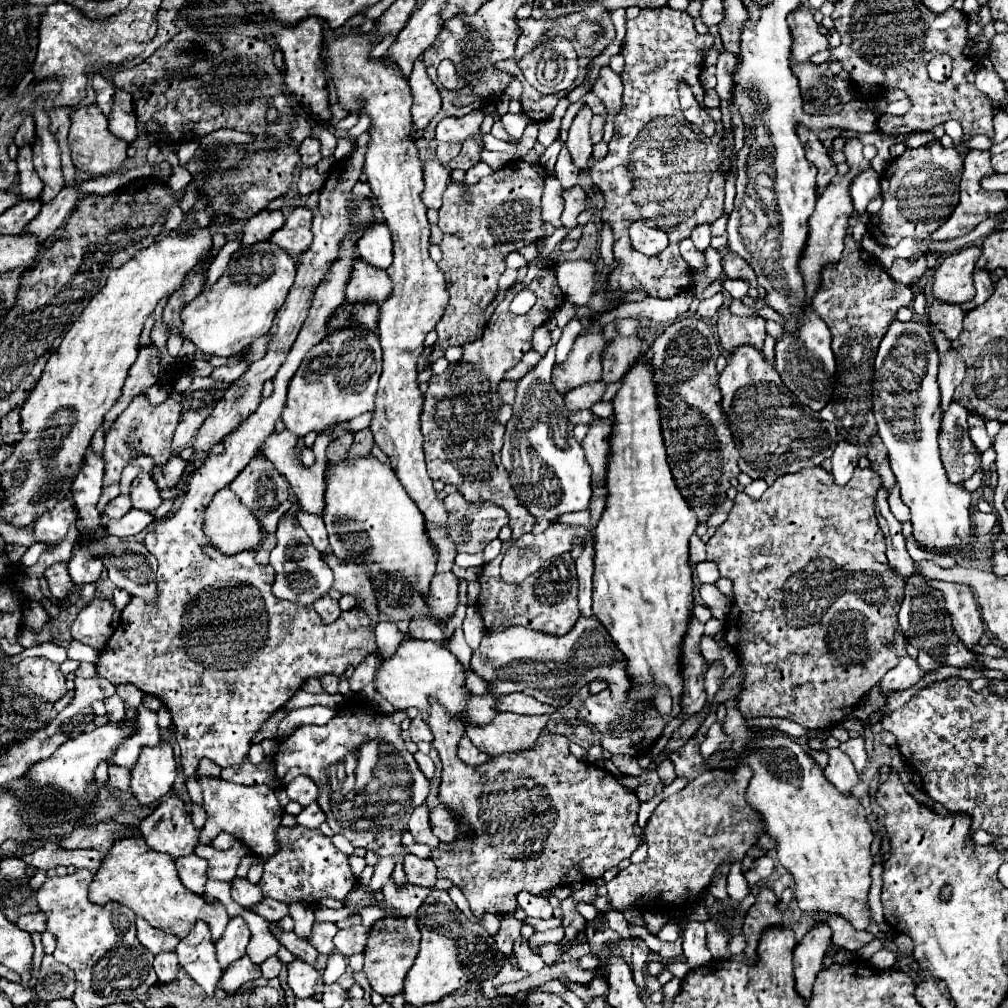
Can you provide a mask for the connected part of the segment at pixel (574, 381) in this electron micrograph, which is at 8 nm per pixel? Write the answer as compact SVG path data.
M592 322L590 328L582 328L568 358L554 366L552 384L560 394L570 392L576 386L602 380L602 352L610 340L602 338L602 324Z

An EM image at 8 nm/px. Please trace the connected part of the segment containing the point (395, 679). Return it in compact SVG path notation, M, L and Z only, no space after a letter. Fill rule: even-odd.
M404 638L398 646L398 650L380 664L376 672L376 690L396 708L396 710L408 710L418 708L420 712L428 712L428 696L434 696L450 716L462 716L472 724L490 724L490 718L496 716L496 698L492 692L486 696L474 696L466 688L466 668L458 662L458 658L440 646L438 642L430 640L416 640L416 638Z

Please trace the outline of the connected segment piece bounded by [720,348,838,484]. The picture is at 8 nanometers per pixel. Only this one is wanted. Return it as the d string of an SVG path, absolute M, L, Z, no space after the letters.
M740 348L728 356L728 366L720 374L720 392L740 452L738 466L752 480L762 478L766 484L774 484L784 474L820 466L826 458L832 458L838 444L836 428L826 424L818 412L802 406L784 386L772 362L764 360L754 348Z

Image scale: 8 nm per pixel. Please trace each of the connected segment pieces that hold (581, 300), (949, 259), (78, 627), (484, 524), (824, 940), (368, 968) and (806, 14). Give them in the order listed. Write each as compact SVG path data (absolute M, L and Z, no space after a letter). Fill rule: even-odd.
M574 260L574 262L558 262L556 264L556 278L558 286L562 288L564 296L570 298L576 306L586 306L594 284L596 284L596 270L588 260Z
M966 246L956 254L948 254L934 272L934 296L948 304L964 304L974 298L974 266L980 258L980 246Z
M94 598L86 608L80 610L72 624L72 636L74 640L88 644L96 650L102 650L106 646L106 640L112 636L112 616L116 612L116 606L110 600Z
M460 492L448 494L444 502L452 522L450 536L460 546L458 548L460 552L468 554L482 552L490 540L498 538L500 528L508 524L506 510L492 502L473 504L464 500ZM462 520L466 522L466 528L460 528Z
M818 922L796 946L794 950L794 978L796 978L796 992L810 1000L812 986L822 970L822 960L826 948L832 944L832 932L826 922Z
M382 918L370 928L368 944L364 950L364 974L374 992L380 996L396 996L402 992L406 972L412 968L420 946L420 930L416 918Z
M800 6L788 16L788 26L792 32L792 58L796 62L806 62L812 54L828 50L828 40L818 32L818 24L808 6Z

